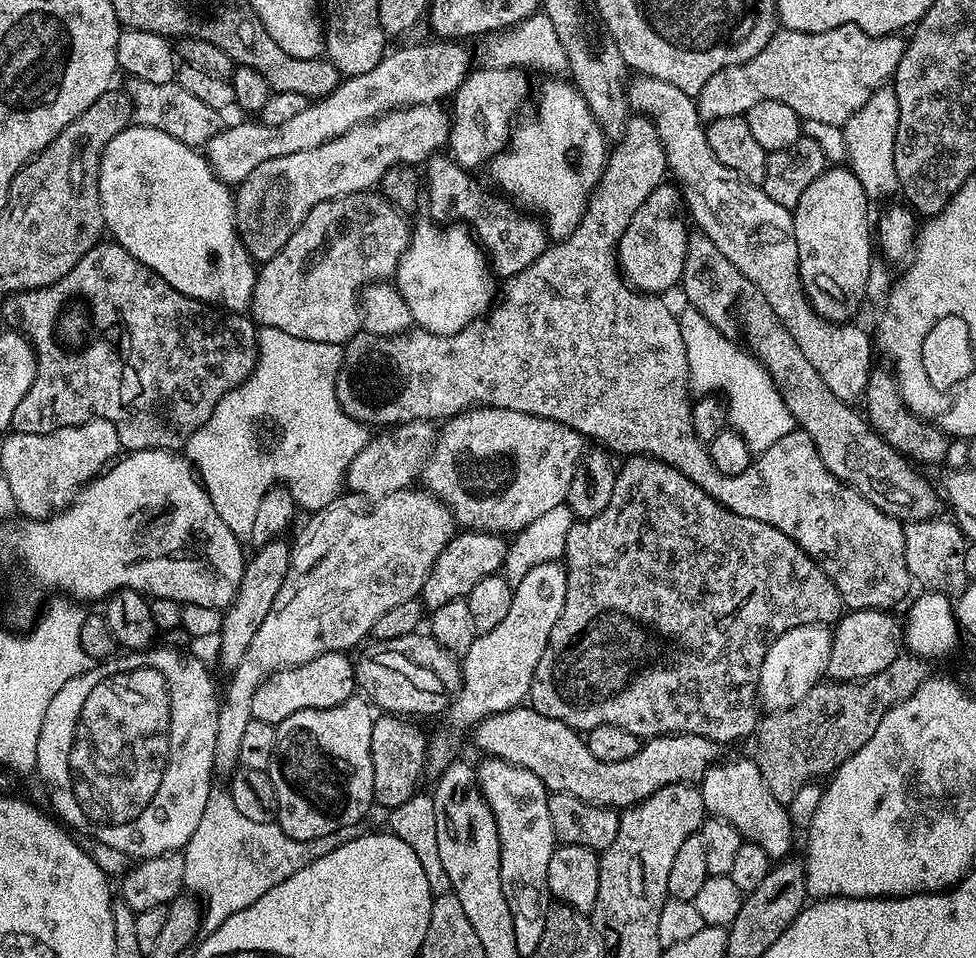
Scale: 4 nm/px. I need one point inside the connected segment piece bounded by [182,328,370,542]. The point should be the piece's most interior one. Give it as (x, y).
(282, 425)

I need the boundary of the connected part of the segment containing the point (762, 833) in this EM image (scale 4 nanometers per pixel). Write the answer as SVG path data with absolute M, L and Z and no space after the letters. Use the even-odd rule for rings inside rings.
M721 759L698 781L698 787L705 813L730 822L747 843L762 846L773 862L779 862L791 853L788 851L792 848L792 816L789 809L770 794L770 786L766 786L755 759Z

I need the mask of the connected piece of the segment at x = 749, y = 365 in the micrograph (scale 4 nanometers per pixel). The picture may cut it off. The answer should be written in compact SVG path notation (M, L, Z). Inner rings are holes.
M691 306L685 307L684 312L678 316L679 329L682 330L682 342L686 347L689 387L697 395L719 394L725 401L728 412L728 422L736 432L742 434L743 440L754 454L765 452L770 446L778 442L778 439L795 429L796 423L789 408L782 399L780 391L773 382L771 374L765 366L746 348L737 341L732 341L716 327L707 322L699 310Z

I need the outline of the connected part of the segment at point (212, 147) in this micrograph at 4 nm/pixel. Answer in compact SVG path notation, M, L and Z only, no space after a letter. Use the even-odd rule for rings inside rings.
M458 42L416 44L385 53L378 66L364 74L347 77L330 95L313 101L301 113L294 114L282 126L270 126L259 120L223 127L205 145L204 154L213 172L229 186L238 186L255 167L273 158L312 150L322 142L340 137L346 130L364 121L375 120L394 109L410 105L437 103L451 97L468 77L468 52Z

